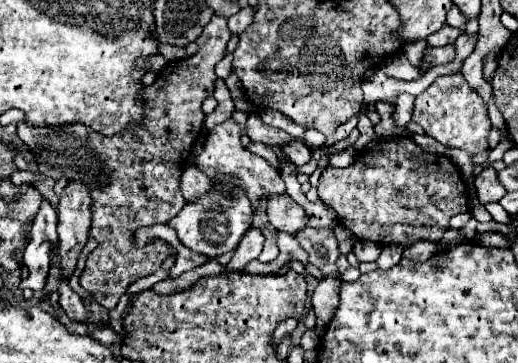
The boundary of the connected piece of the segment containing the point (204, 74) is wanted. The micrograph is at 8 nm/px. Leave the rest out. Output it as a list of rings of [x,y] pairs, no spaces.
[[[212,16],[202,32],[202,46],[196,56],[170,62],[158,80],[142,90],[144,122],[120,132],[118,146],[110,136],[92,132],[84,126],[68,128],[32,128],[28,122],[18,124],[18,136],[34,154],[40,174],[48,178],[82,180],[92,192],[92,238],[98,242],[86,260],[80,286],[94,296],[98,304],[112,310],[132,282],[156,272],[162,258],[130,256],[134,234],[144,224],[166,224],[184,206],[180,176],[188,166],[192,144],[204,126],[202,100],[214,92],[214,66],[224,58],[230,32],[226,18]]]

